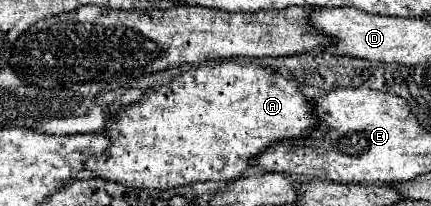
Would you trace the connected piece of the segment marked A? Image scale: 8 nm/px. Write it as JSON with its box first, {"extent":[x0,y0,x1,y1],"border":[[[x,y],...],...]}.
{"extent":[84,64,316,190],"border":[[[206,64],[172,78],[170,84],[148,88],[146,98],[120,108],[116,118],[106,122],[102,130],[102,134],[110,138],[108,148],[100,156],[90,156],[84,168],[92,172],[92,176],[132,188],[168,190],[206,180],[228,182],[246,172],[250,158],[260,154],[268,144],[304,136],[304,132],[310,132],[314,126],[316,116],[312,114],[312,104],[300,94],[300,84],[294,78],[284,78],[274,70],[252,64]]]}

